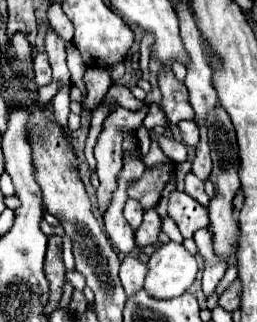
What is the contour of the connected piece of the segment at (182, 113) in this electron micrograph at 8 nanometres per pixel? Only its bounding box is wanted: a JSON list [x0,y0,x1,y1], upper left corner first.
[159,70,193,123]

